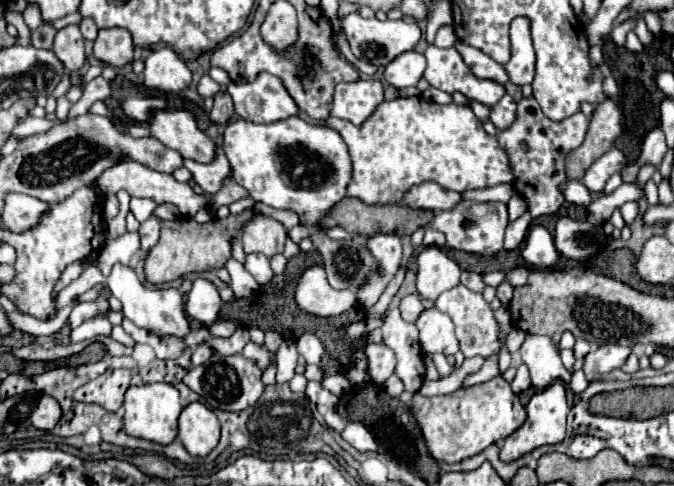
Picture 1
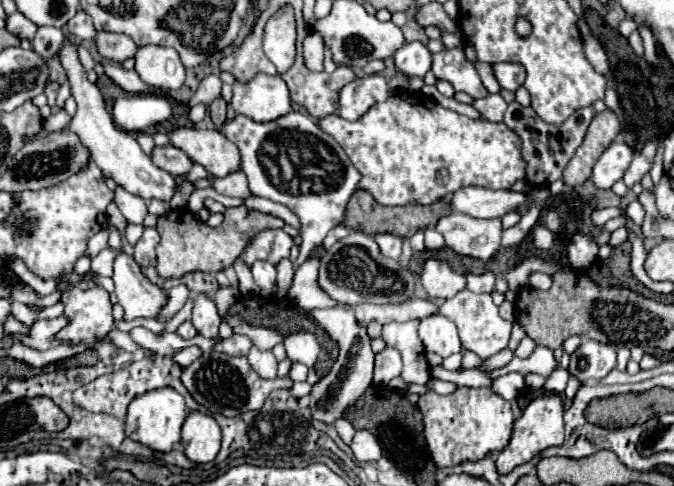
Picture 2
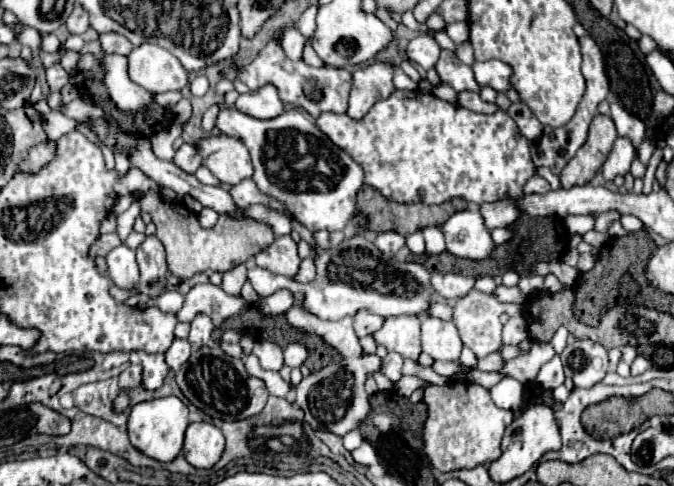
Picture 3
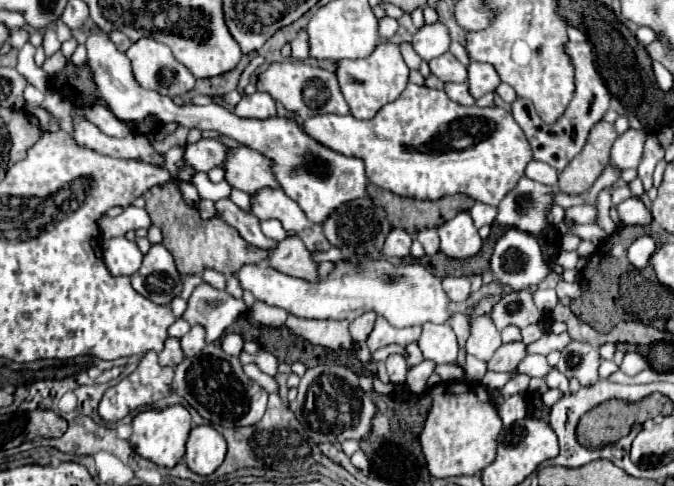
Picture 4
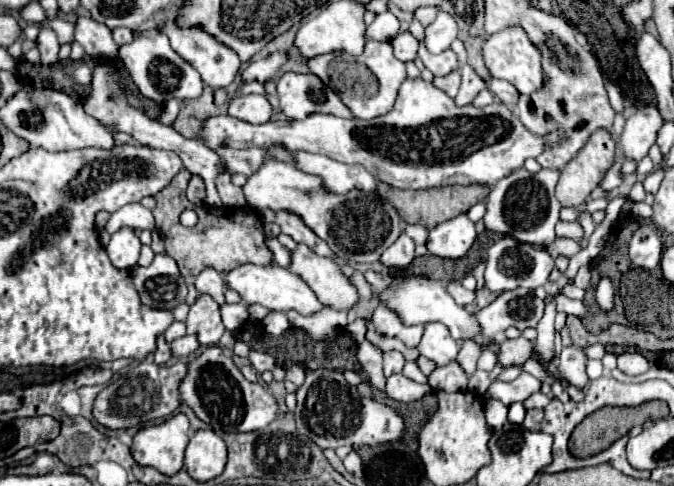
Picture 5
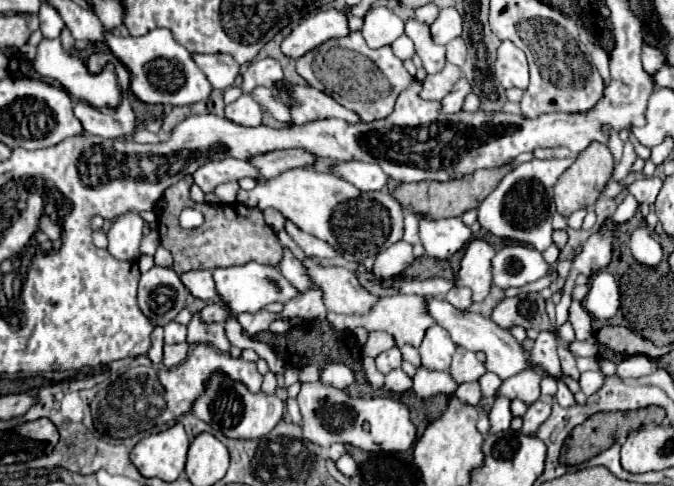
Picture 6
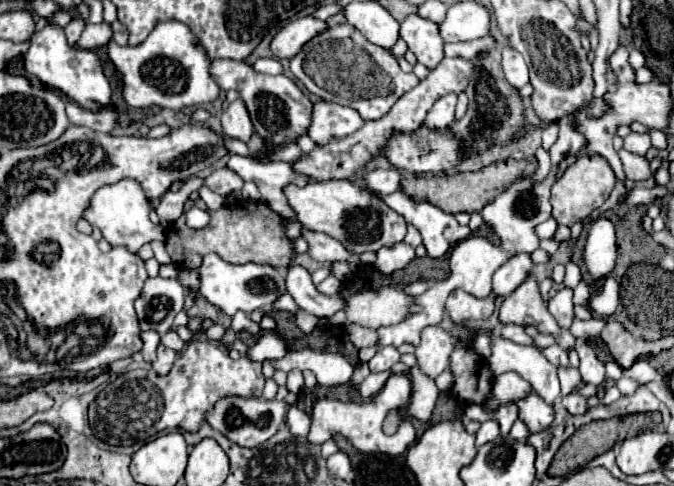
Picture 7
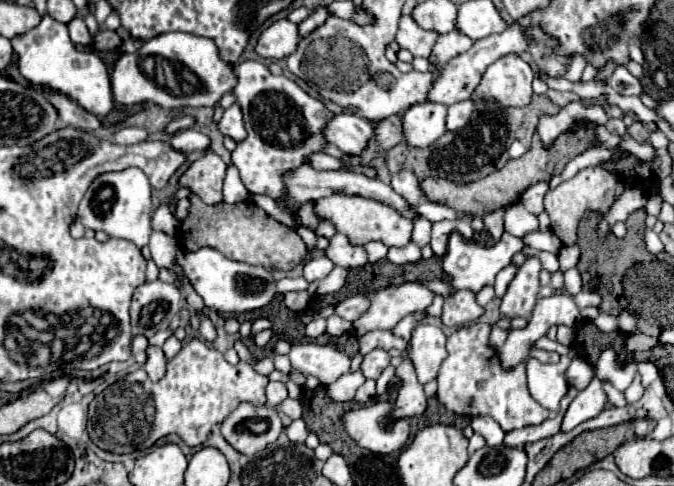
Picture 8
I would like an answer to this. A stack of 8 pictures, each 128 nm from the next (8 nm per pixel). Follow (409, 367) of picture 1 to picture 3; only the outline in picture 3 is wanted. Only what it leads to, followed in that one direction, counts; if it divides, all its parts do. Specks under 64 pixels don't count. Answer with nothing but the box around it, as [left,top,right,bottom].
[374,316,420,362]

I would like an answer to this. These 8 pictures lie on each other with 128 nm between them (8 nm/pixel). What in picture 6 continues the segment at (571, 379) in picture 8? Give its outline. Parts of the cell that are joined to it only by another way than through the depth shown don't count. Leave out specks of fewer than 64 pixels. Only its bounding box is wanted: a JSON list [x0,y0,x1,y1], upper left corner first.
[528,332,562,376]

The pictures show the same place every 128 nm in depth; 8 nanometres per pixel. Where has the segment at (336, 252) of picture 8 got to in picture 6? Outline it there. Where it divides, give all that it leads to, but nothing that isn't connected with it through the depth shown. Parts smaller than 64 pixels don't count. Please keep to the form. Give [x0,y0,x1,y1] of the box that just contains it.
[284,220,336,260]

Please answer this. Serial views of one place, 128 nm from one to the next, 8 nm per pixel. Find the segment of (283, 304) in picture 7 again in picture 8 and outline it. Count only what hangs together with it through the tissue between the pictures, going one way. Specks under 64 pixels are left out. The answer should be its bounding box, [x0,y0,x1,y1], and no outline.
[284,290,310,312]

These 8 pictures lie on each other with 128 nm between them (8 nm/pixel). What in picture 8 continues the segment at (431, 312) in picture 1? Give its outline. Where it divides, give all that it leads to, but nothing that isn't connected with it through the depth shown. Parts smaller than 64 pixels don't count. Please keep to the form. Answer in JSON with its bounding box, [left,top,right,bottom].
[408,324,446,384]

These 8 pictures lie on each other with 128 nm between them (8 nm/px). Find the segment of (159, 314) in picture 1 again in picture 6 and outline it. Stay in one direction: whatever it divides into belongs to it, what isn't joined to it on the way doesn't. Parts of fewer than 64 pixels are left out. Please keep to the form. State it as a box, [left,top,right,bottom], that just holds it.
[108,212,144,262]

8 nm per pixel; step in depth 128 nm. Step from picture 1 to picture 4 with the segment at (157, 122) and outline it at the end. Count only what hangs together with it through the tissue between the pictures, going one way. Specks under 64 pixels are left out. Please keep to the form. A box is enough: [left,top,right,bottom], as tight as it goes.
[222,146,280,194]

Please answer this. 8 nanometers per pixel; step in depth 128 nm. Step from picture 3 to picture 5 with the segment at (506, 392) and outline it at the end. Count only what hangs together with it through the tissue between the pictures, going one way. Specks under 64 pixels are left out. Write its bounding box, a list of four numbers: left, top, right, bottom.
[508,402,526,424]

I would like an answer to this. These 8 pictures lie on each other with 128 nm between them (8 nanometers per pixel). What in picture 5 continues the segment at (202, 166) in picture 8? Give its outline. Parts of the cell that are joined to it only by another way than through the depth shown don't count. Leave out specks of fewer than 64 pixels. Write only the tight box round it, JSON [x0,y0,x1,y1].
[214,172,246,208]

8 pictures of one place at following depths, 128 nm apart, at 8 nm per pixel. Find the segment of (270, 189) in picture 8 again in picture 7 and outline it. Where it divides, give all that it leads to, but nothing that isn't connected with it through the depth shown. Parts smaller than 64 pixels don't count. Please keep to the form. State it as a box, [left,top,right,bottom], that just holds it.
[210,60,312,146]

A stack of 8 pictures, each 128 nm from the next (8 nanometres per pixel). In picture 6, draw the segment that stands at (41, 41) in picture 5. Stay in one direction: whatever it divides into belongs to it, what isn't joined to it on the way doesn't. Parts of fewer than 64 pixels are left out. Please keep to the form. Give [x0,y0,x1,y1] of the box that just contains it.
[34,38,120,108]

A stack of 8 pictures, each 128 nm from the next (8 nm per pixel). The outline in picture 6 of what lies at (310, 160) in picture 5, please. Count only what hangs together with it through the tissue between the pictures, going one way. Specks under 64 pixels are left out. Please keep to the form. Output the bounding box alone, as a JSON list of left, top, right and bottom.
[332,162,388,192]

